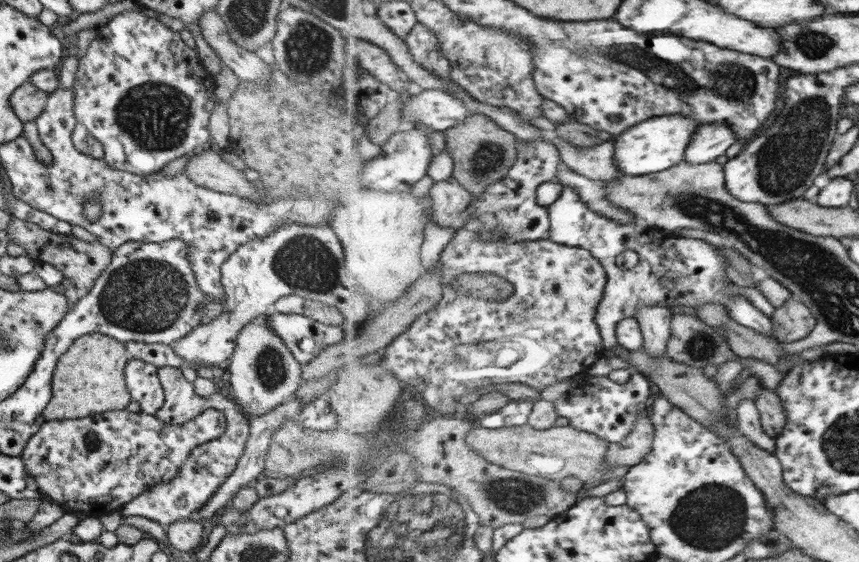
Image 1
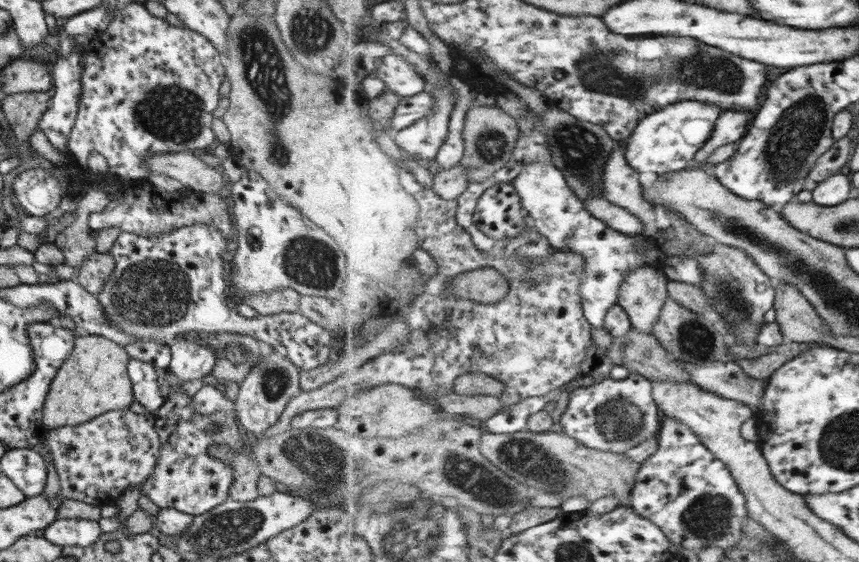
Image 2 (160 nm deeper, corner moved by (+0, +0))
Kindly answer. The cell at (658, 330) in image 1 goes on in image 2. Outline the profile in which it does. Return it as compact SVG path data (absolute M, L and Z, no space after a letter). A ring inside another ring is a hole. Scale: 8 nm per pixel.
M648 266L633 270L625 278L618 304L628 312L632 326L637 330L654 334L661 309L665 301L671 298L668 284L663 271Z

